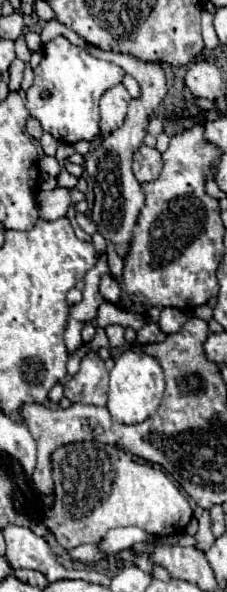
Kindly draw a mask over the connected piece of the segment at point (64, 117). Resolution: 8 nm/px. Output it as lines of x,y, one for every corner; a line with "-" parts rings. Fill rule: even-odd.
62,36
44,44
42,52
44,52
44,58
34,68
34,84
26,92
28,112
36,120
40,120
44,132
50,132
56,140
64,144
96,138
100,134
100,128
98,128
100,96
108,88
122,84
126,72
114,62
92,58
82,48
74,46
-
42,90
50,90
50,98
42,98

